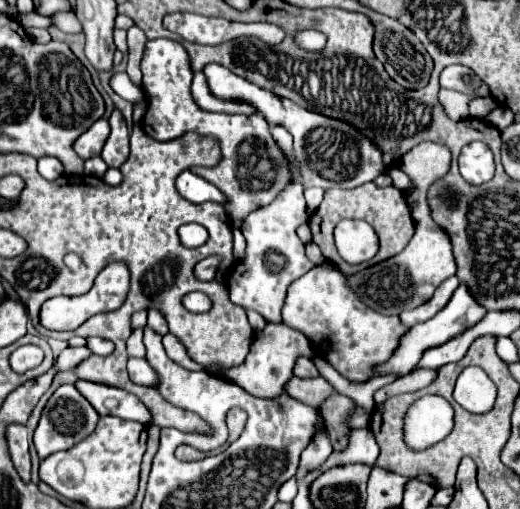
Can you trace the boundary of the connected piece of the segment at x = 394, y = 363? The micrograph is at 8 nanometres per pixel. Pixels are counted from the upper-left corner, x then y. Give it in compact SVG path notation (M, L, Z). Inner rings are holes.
M464 284L458 286L458 290L454 292L454 296L450 298L450 302L442 308L442 312L438 312L438 316L434 316L432 320L428 322L422 322L422 324L416 324L414 328L410 328L402 338L400 338L400 344L398 348L394 350L394 354L390 356L388 362L384 364L378 364L374 368L374 374L376 376L386 376L386 374L394 374L394 376L406 376L408 372L412 372L416 368L416 364L420 362L420 358L424 356L426 350L430 348L436 348L436 346L442 346L446 344L448 340L460 336L464 330L472 328L474 324L478 324L482 318L486 316L486 310L476 304L476 300L470 296L468 288Z

